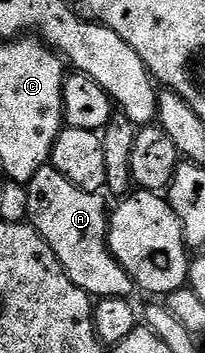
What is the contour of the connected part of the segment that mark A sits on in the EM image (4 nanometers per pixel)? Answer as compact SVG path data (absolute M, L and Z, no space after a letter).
M46 165L34 173L26 185L28 188L27 222L54 249L54 257L62 265L66 277L78 285L93 300L118 297L128 299L134 284L130 273L108 248L109 204L104 204L104 195L94 191L83 191L78 185L70 185L62 173Z

